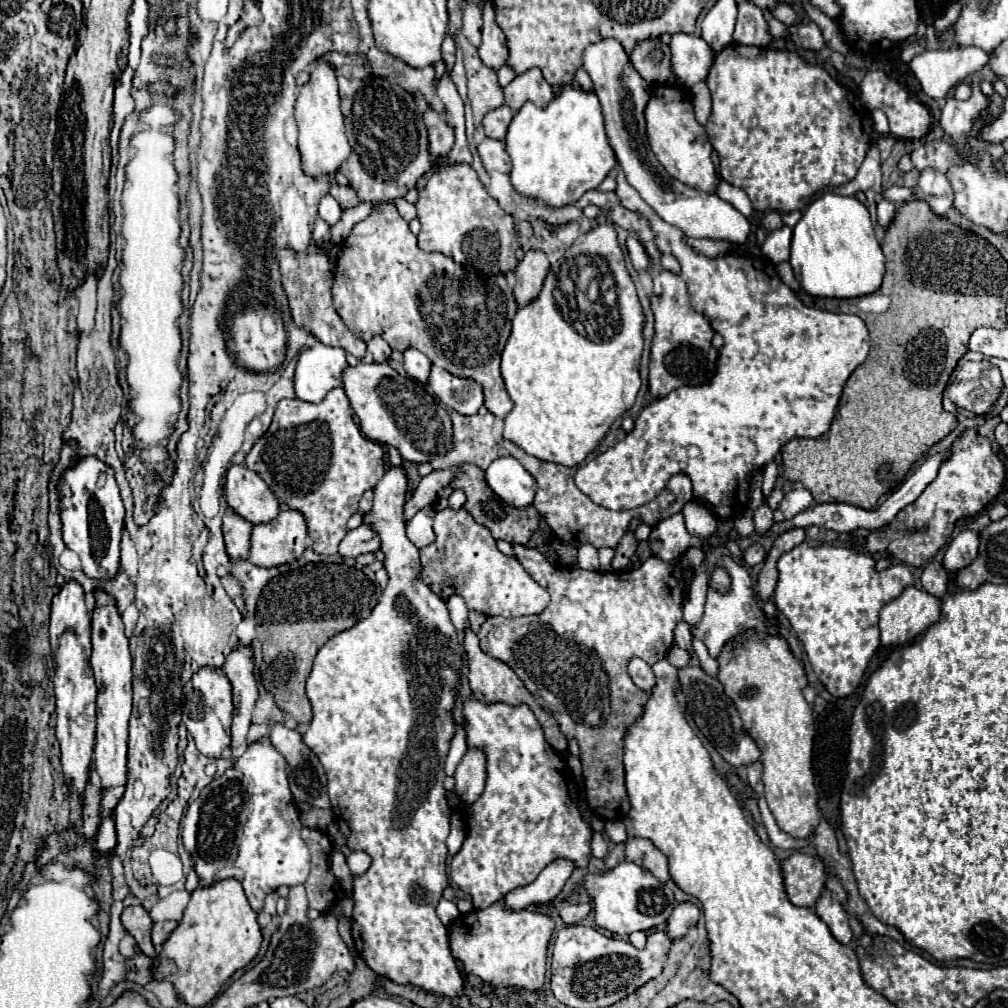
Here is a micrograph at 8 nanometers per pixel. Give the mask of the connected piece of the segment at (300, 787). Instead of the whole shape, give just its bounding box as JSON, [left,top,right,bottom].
[269,723,329,809]

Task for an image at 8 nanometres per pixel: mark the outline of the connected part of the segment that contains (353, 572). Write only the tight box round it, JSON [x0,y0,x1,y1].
[257,563,375,723]

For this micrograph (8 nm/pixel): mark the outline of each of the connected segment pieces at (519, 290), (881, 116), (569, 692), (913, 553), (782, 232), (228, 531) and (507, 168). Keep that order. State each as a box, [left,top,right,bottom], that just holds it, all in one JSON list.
[[515,251,549,307],[871,111,889,135],[477,545,705,821],[867,429,1005,565],[763,225,793,265],[223,509,253,559],[479,139,511,175]]

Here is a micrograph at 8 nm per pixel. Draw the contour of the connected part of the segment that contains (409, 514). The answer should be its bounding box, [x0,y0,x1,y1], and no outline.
[403,469,457,521]

